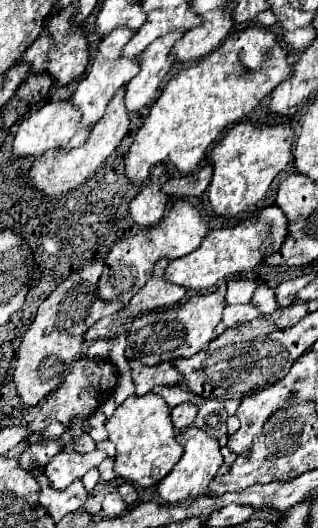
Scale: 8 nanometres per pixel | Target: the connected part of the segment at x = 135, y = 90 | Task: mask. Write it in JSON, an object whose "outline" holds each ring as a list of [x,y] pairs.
{"outline":[[[173,32],[173,34],[161,36],[159,40],[155,40],[141,52],[141,56],[139,56],[141,70],[125,86],[125,108],[129,114],[139,112],[155,98],[155,90],[159,88],[161,80],[173,66],[173,58],[169,58],[169,50],[181,36],[183,36],[183,32]]]}

